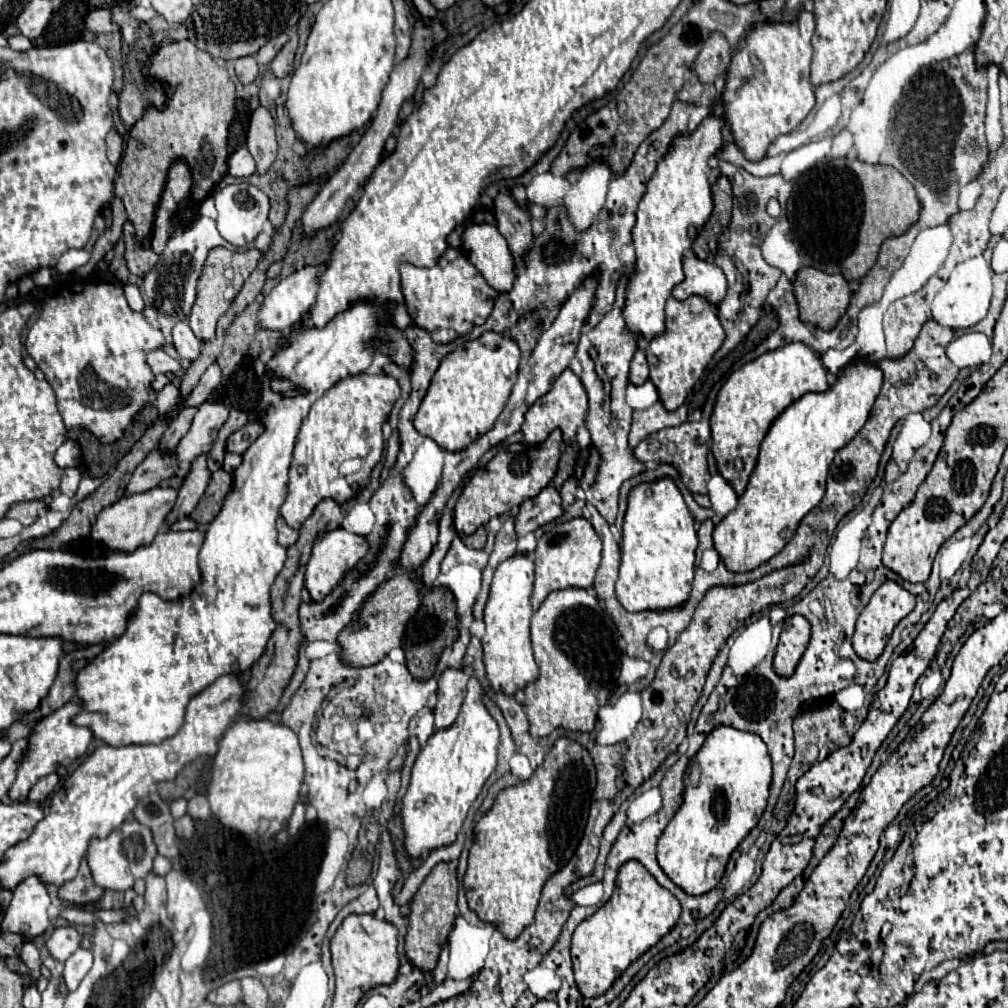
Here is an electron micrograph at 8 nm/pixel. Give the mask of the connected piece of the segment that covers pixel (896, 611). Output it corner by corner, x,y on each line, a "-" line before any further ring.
892,580
884,582
884,584
874,592
874,596
872,596
870,602
868,602
868,606
862,610
862,614
858,616
856,632
854,632
854,636
852,636
852,644
854,644
856,654
858,654
860,658
864,658
864,660
870,660
870,662
876,660
876,658
882,654
882,650
884,650
884,646
886,646
886,642
888,642
894,626
896,626
904,616
908,616
908,614
914,610
914,606
916,606
916,598
914,598
908,590
904,590
898,582
892,582

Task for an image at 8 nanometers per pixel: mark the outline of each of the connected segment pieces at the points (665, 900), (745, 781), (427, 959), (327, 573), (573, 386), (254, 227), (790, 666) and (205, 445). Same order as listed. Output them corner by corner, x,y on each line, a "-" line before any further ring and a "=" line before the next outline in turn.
638,860
624,862
618,868
618,884
612,898
590,918
580,922
572,934
570,954
580,992
588,998
604,994
638,956
676,926
678,918
680,902
662,888
=
722,724
706,736
706,742
692,760
700,766
700,782
692,786
684,776
682,804
664,828
656,856
660,868
676,886
688,894
700,896
716,888
720,880
720,874
708,876
710,858
716,858
724,870
730,854
764,814
772,764
760,736
=
444,862
436,864
432,872
426,876
418,892
414,894
410,902
410,914
408,914
408,934
406,934
406,956
408,960
420,968
420,970
434,970
442,944
448,938
448,932
454,926
456,920
456,890
458,890
458,880
456,880
456,870
=
344,528
320,532
320,536
316,538
316,544
312,548
312,556
306,562
306,576
304,576
304,586
310,592
312,600
320,602
326,594
330,594
330,590
342,580
344,572
350,570
366,552
368,552
368,542
364,540
364,536
346,532
=
566,368
556,378
556,382
552,384
552,388
544,396
540,396
528,408
528,412
524,414
524,424
522,424
524,440
528,444
540,444
540,442
544,442
548,438
548,434
554,428
560,428
562,434
564,434
564,442
572,442
572,438
576,434
576,428
584,424
586,412
588,412
588,396
586,396
586,390
584,390
582,382
580,382
580,378
570,368
=
240,182
240,184
228,184
218,190
216,208
218,208
218,218
216,218
218,232
230,244
246,246
248,242
252,242
260,234
262,224
268,220
270,202
268,202
268,196
262,190
258,190
256,186
250,186
248,182
=
794,614
790,616
790,622
788,626
782,630
780,634
780,642
776,646
776,654
774,654
774,672
778,676
792,676
806,646
808,646
808,640
810,640
810,624
804,616
800,614
=
206,400
198,408
188,434
176,446
176,460
192,462
198,454
206,454
212,448
216,434
220,426
226,422
226,418
228,418
228,406
222,400
220,402

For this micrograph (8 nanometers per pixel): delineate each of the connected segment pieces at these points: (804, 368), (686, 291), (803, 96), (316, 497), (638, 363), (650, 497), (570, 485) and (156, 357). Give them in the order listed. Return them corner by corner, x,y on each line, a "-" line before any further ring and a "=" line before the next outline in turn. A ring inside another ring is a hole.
802,342
786,344
784,348
770,350
756,360
740,366
736,372
728,376
722,384
712,416
712,454
716,458
718,472
732,484
736,494
740,496
746,490
748,478
756,466
760,442
766,436
770,424
784,412
794,400
798,400
806,392
824,392
828,390
826,368
812,348
=
686,252
684,260
684,280
672,290
672,296
684,300
688,296
704,296
708,302
718,304
726,296
726,276
724,272
706,260
700,260
694,252
=
802,8
794,22
772,18
752,24
744,36
746,46
732,56
722,102
734,142
748,160
760,160
774,138
792,132
814,108
816,100
810,84
812,34
814,14
=
356,374
338,380
312,408
302,422
298,442
294,446
294,460
290,466
290,490
280,506
282,518
292,528
300,528
312,514
314,506
324,498
346,502
356,496
370,478
372,468
382,458
384,440
382,424
386,422
394,402
400,396
400,386
394,378
384,374
-
350,458
360,458
362,468
354,474
342,476
340,464
=
642,348
634,354
634,358
630,362
630,376
628,376
628,380
634,386
640,386
640,384
644,384
648,380
648,362
646,362
646,354
644,354
=
662,476
654,482
634,486
628,492
622,528
622,558
616,580
616,598
620,604
630,612
682,606
690,596
696,546
694,518
672,478
=
570,478
570,480
564,482
564,486
560,488
560,496
562,496
562,504
564,506
568,506
572,502
572,498
576,494
576,488
578,488
578,482
574,478
=
156,348
152,352
148,352
148,366
152,368
154,374
166,374
166,372
172,372
172,374
184,374
184,368
182,368
182,362
170,358
162,348

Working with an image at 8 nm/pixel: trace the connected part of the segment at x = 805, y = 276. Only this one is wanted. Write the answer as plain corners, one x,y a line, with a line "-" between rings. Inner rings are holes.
800,268
796,272
792,286
794,286
794,296
798,300
798,306
800,306
800,320
804,320
806,324
818,326
822,330
832,330
836,326
840,316
846,312
850,304
850,296
852,296
852,290
844,276
826,274
816,268

